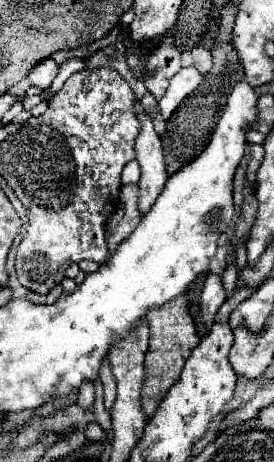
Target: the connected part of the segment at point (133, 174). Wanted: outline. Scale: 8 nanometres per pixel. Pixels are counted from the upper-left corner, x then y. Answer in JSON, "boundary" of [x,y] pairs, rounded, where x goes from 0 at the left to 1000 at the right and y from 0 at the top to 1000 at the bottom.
{"boundary":[[[482,346],[445,368],[445,398],[496,398],[504,390],[511,390],[511,359],[496,346]]]}

